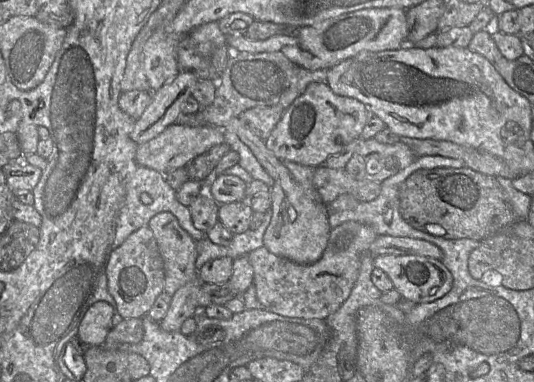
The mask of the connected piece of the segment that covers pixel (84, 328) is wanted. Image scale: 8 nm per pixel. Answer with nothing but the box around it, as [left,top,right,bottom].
[77,301,113,346]

